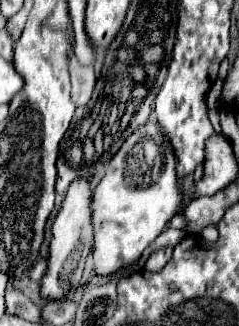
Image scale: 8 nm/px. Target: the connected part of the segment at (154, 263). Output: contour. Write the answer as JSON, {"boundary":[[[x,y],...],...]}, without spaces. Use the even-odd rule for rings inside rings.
{"boundary":[[[163,247],[163,249],[157,249],[149,255],[149,259],[145,261],[145,269],[147,271],[159,271],[165,267],[165,263],[171,259],[171,253],[173,253],[173,247]]]}

